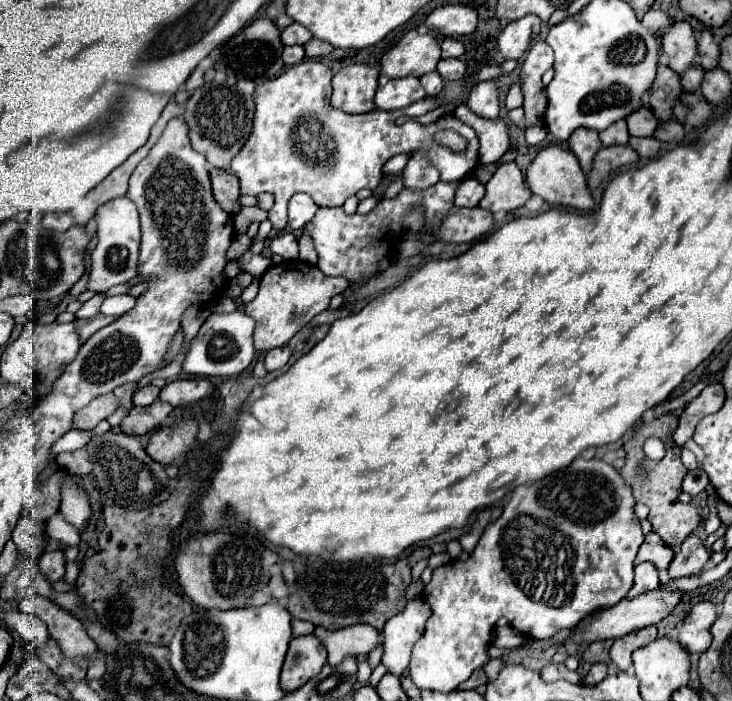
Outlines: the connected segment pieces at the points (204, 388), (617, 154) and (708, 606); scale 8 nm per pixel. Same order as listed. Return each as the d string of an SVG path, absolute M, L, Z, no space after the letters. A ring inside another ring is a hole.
M178 378L174 382L168 382L160 390L160 400L168 402L172 406L188 406L198 400L210 398L214 394L214 386L204 378Z
M626 144L626 146L604 146L596 152L592 170L588 172L588 186L596 188L600 182L604 182L614 170L636 164L638 154Z
M698 602L690 614L676 626L678 628L678 642L688 652L704 652L712 642L710 626L716 620L716 604L712 602Z

